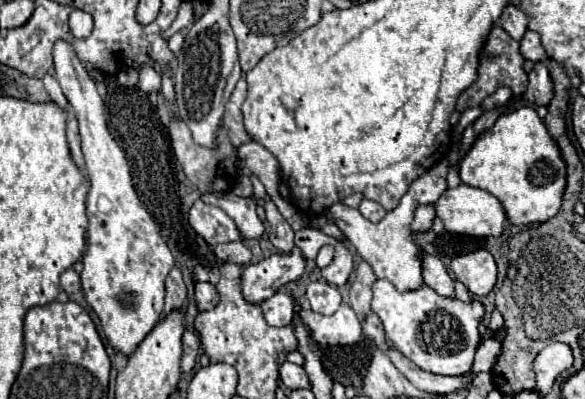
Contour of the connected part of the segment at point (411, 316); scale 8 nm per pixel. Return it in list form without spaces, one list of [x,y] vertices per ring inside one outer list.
[[[377,280],[373,284],[371,308],[383,322],[385,338],[421,370],[443,376],[459,376],[471,370],[475,350],[481,342],[479,322],[485,314],[479,300],[463,304],[461,300],[439,296],[429,286],[413,292],[397,292],[387,280]]]

